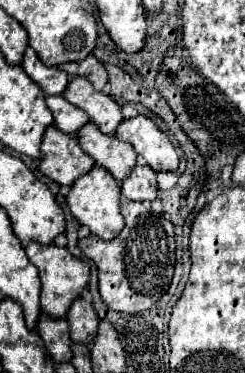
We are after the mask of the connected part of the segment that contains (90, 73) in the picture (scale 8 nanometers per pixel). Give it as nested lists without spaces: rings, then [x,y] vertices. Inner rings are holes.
[[[87,56],[85,60],[77,62],[75,68],[73,68],[73,74],[81,76],[81,78],[87,78],[95,86],[95,90],[101,90],[107,82],[107,72],[95,56]]]

